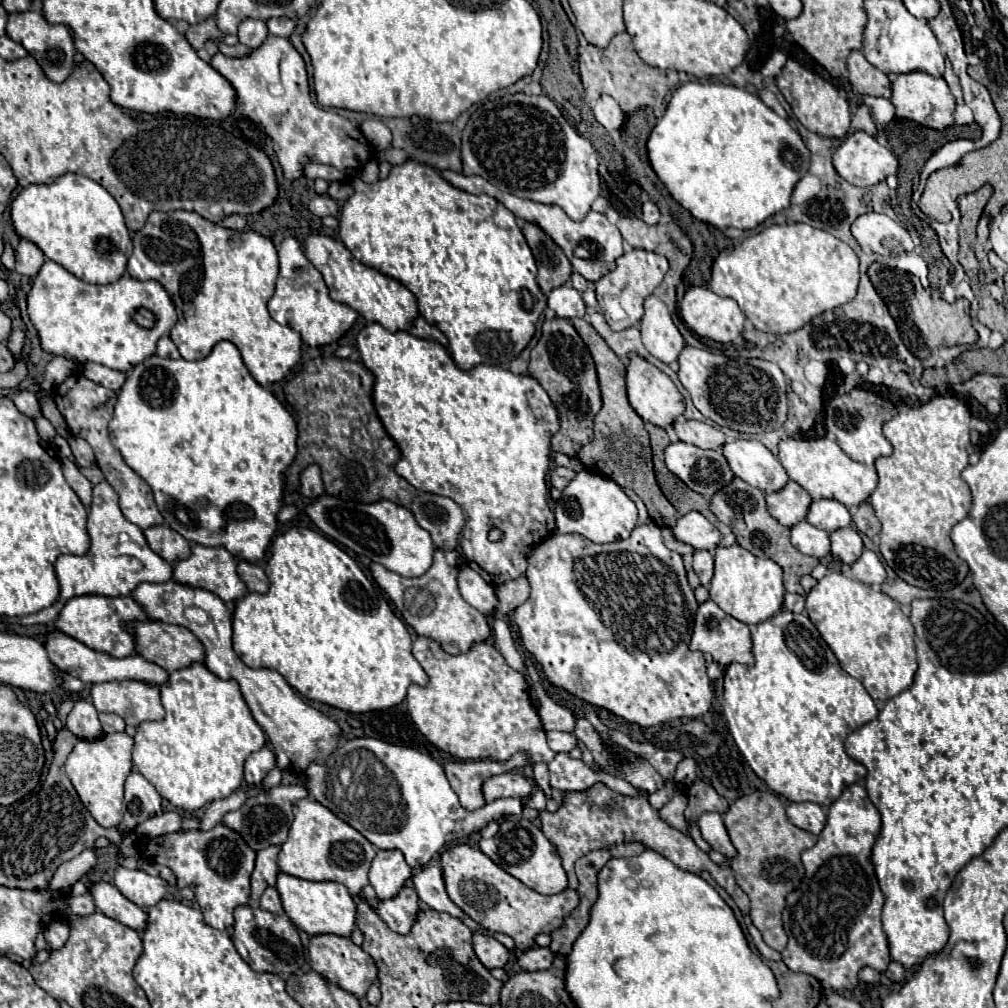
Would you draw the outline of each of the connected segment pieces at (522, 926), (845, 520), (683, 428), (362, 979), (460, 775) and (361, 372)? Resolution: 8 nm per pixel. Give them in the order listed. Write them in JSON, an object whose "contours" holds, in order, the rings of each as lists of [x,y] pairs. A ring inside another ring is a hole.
{"contours":[[[[455,845],[447,849],[441,855],[441,863],[451,901],[467,911],[467,915],[471,915],[471,919],[485,929],[507,933],[519,951],[531,949],[539,933],[551,933],[561,927],[563,919],[579,905],[579,893],[575,889],[565,889],[557,895],[541,895],[511,877],[485,853],[469,845]]],[[[819,499],[811,503],[809,513],[807,513],[807,523],[827,533],[833,533],[837,529],[851,527],[853,519],[851,519],[849,509],[843,503],[833,501],[833,499]]],[[[681,417],[673,423],[673,429],[683,443],[691,443],[701,449],[721,449],[725,445],[725,435],[713,425],[701,421],[689,421]]],[[[315,935],[309,941],[309,957],[311,957],[311,967],[323,975],[329,983],[349,991],[355,997],[365,997],[367,989],[371,983],[377,979],[377,967],[373,959],[357,947],[349,937],[339,937],[339,935]]],[[[515,755],[507,763],[497,763],[497,761],[465,761],[465,763],[447,763],[445,765],[445,775],[457,793],[461,807],[465,811],[475,811],[485,807],[483,799],[483,783],[485,779],[511,771],[515,767],[525,767],[527,765],[527,755]]],[[[339,357],[313,359],[287,381],[285,399],[297,415],[299,429],[299,453],[285,471],[283,481],[283,489],[287,493],[297,491],[301,471],[311,463],[317,463],[325,483],[325,493],[331,497],[355,503],[375,503],[387,499],[399,503],[401,507],[411,507],[417,489],[393,469],[401,453],[395,441],[383,429],[373,409],[371,393],[371,371],[367,371],[367,367],[363,367],[359,361]]]]}

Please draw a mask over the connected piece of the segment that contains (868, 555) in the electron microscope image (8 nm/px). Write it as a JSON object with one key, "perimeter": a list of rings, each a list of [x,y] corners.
{"perimeter":[[[867,549],[863,551],[861,559],[851,565],[851,571],[853,571],[853,575],[855,575],[861,583],[871,585],[871,587],[881,585],[881,583],[885,581],[885,577],[887,577],[885,567],[883,567],[883,563],[879,561],[879,557],[877,557],[873,551],[867,551]]]}

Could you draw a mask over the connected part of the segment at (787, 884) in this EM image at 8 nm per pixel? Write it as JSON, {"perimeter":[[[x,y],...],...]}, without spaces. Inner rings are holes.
{"perimeter":[[[753,791],[737,799],[729,811],[723,815],[731,843],[737,849],[737,857],[729,859],[729,867],[735,871],[737,883],[751,899],[751,919],[753,925],[761,931],[763,941],[777,951],[783,951],[787,945],[787,933],[781,923],[781,911],[785,907],[785,897],[795,891],[805,875],[801,863],[801,851],[815,845],[817,835],[803,831],[787,821],[785,805],[771,791]],[[759,819],[769,819],[775,827],[771,839],[759,839]]]}

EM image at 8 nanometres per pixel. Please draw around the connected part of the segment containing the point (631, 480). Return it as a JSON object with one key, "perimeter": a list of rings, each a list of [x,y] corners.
{"perimeter":[[[571,319],[571,323],[575,325],[579,337],[585,341],[585,345],[591,351],[591,357],[593,357],[595,367],[597,367],[599,387],[601,387],[601,399],[603,399],[601,411],[593,419],[593,431],[595,431],[593,441],[589,441],[587,445],[581,447],[581,451],[577,453],[577,459],[583,463],[583,467],[587,471],[601,473],[601,475],[613,479],[615,483],[619,483],[621,487],[633,489],[641,497],[641,501],[645,503],[651,519],[659,527],[673,527],[681,515],[667,501],[667,497],[661,493],[661,489],[659,489],[659,485],[655,481],[653,463],[651,463],[649,435],[645,431],[643,419],[635,413],[635,409],[627,401],[627,391],[625,391],[625,363],[611,351],[611,347],[591,327],[591,323],[587,323],[585,319]]]}

